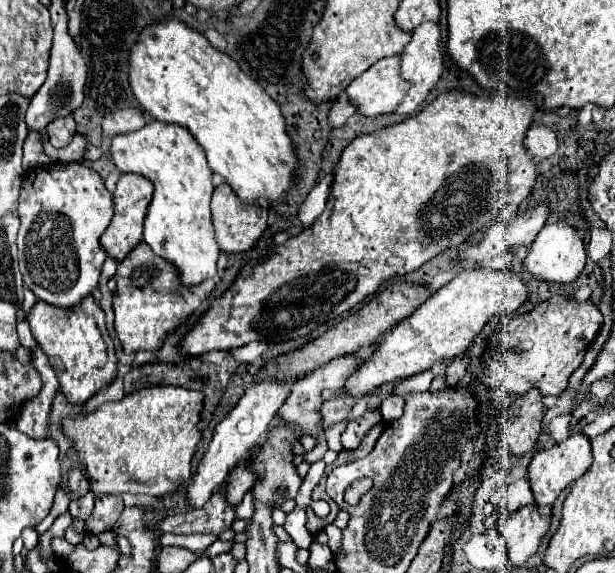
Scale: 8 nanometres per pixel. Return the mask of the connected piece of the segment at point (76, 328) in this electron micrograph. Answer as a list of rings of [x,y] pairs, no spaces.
[[[93,294],[83,298],[83,306],[79,306],[79,310],[55,310],[55,306],[47,306],[47,302],[35,302],[25,318],[29,322],[33,338],[49,356],[49,362],[59,378],[61,392],[67,396],[69,402],[85,404],[93,394],[99,392],[101,386],[115,380],[115,350],[113,344],[107,342],[109,334],[103,328],[105,312],[101,310]]]

